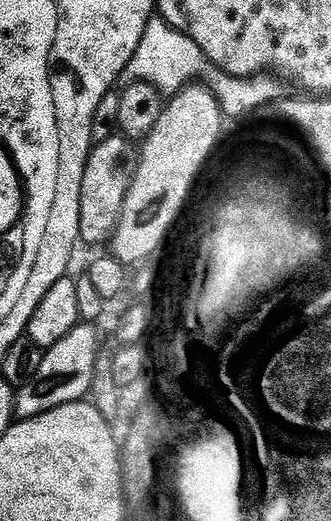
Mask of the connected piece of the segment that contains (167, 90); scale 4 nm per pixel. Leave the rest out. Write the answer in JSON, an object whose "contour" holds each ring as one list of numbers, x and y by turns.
{"contour":[[152,17,145,25,145,33,141,37,141,45,137,45,137,53,129,61,125,75,128,80,145,83,154,87,164,96,170,97,190,87,205,68,203,50,185,33,173,29,161,17]]}

